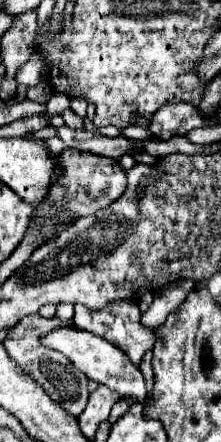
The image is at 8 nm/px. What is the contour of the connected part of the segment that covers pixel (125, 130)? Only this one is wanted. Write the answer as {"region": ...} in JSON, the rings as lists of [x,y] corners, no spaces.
{"region":[[[122,127],[120,133],[122,133],[122,137],[128,137],[128,139],[150,139],[150,135],[144,127]]]}

